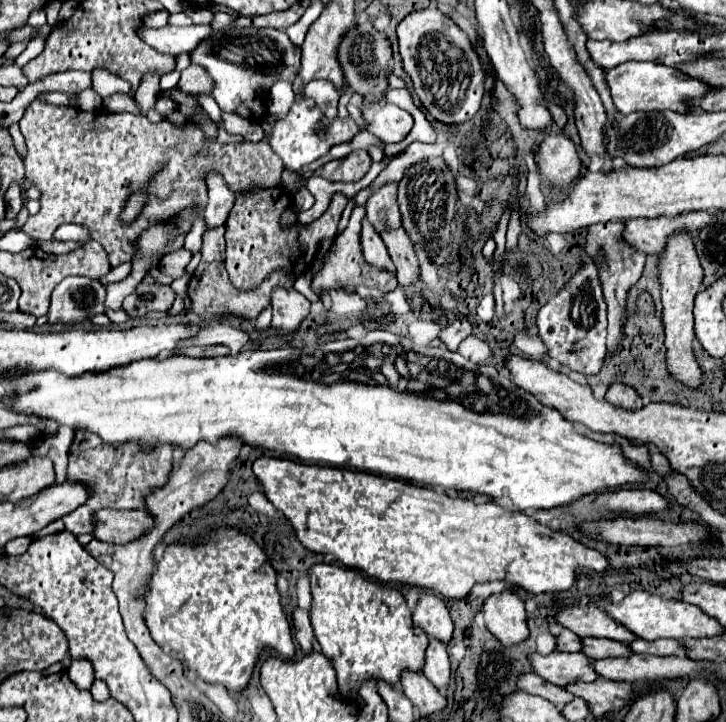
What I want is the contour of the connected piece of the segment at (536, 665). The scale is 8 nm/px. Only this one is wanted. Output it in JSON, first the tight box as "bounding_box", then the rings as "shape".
{"bounding_box":[528,651,600,685],"shape":[[[552,651],[550,655],[532,653],[528,655],[532,671],[542,679],[554,685],[568,685],[580,681],[596,681],[600,675],[592,671],[592,661],[582,653],[560,653]]]}

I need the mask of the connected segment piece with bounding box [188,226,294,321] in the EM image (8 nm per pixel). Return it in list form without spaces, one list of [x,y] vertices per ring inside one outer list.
[[[224,226],[210,229],[204,233],[204,243],[202,243],[202,263],[196,267],[194,271],[194,279],[190,279],[188,283],[188,299],[192,301],[192,311],[196,315],[216,315],[216,313],[238,313],[242,319],[250,319],[254,321],[260,311],[270,303],[270,293],[274,287],[292,287],[294,281],[284,273],[284,271],[272,271],[268,275],[268,279],[264,279],[264,283],[260,283],[260,287],[252,289],[252,291],[240,291],[236,289],[230,279],[228,273],[224,269]]]

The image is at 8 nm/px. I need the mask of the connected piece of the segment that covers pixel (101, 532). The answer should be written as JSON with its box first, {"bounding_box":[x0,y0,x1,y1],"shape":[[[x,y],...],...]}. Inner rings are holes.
{"bounding_box":[94,509,152,543],"shape":[[[102,509],[94,515],[94,537],[104,543],[128,543],[152,529],[152,517],[144,509]]]}

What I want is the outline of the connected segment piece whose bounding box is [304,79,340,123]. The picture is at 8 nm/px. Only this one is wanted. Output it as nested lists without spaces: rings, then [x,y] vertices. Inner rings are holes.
[[[326,79],[312,81],[312,83],[308,83],[304,87],[304,95],[316,99],[316,103],[320,105],[320,109],[324,111],[324,123],[328,123],[328,119],[336,119],[340,93],[338,93],[338,89],[336,89],[334,83],[330,83]]]

